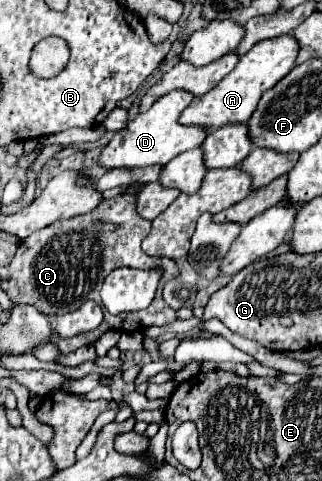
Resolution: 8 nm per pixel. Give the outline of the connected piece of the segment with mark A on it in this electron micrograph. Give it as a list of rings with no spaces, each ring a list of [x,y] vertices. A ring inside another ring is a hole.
[[[285,34],[285,36],[279,36],[279,38],[271,38],[271,40],[263,40],[263,42],[255,44],[247,54],[243,54],[239,58],[237,66],[213,90],[209,90],[207,94],[195,98],[183,110],[179,122],[181,124],[197,124],[197,126],[203,126],[203,128],[219,128],[223,124],[235,124],[235,122],[243,122],[245,124],[245,122],[249,122],[251,114],[255,112],[255,106],[257,106],[259,98],[263,96],[263,92],[271,90],[281,78],[285,78],[285,74],[289,74],[297,66],[297,62],[295,62],[297,54],[299,54],[299,42],[295,42],[295,38],[291,38],[291,34]]]

